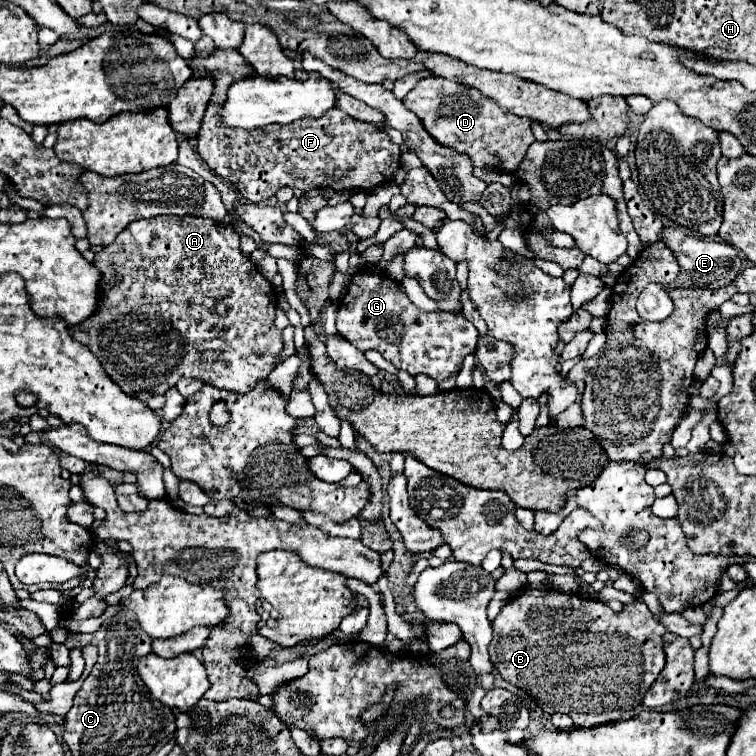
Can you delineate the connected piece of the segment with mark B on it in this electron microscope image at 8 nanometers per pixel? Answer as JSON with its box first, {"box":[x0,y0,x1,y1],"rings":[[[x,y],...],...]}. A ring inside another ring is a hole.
{"box":[488,588,668,728],"rings":[[[552,588],[524,590],[520,596],[510,598],[510,602],[500,610],[492,622],[492,630],[488,652],[498,674],[506,682],[526,690],[542,712],[574,712],[574,722],[582,728],[616,722],[624,712],[638,708],[666,664],[662,636],[668,628],[654,620],[640,598],[632,604],[624,604],[624,610],[614,612],[598,600],[582,602],[576,594],[560,594]]]}

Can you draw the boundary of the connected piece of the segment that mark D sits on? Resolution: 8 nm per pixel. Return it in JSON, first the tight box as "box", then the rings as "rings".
{"box":[404,74,534,174],"rings":[[[434,74],[418,80],[414,90],[404,98],[404,104],[422,120],[426,132],[438,144],[466,152],[474,168],[492,168],[510,174],[520,166],[528,146],[534,142],[530,130],[532,120],[514,116],[472,86],[450,82]]]}

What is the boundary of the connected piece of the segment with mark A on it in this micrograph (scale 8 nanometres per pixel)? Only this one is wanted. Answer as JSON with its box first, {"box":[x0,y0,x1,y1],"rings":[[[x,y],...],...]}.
{"box":[70,215,284,402],"rings":[[[159,215],[156,218],[148,218],[148,220],[134,220],[130,224],[130,228],[120,232],[110,246],[104,246],[100,252],[96,252],[94,266],[102,274],[100,276],[100,288],[98,288],[100,304],[88,320],[70,328],[70,336],[74,340],[78,340],[80,344],[86,344],[92,350],[92,354],[104,366],[106,374],[122,388],[124,394],[146,402],[148,398],[152,398],[156,394],[164,394],[168,388],[176,386],[176,382],[184,376],[198,378],[206,384],[212,384],[214,388],[246,394],[258,382],[266,380],[268,374],[272,372],[274,360],[284,346],[282,344],[282,332],[274,326],[274,312],[276,312],[274,288],[268,280],[264,280],[264,276],[260,276],[254,262],[240,252],[240,234],[234,228],[212,224],[210,220],[196,220],[196,216]]]}

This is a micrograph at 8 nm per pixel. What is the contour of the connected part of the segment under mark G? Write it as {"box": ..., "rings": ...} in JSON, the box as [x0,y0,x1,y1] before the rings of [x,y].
{"box":[336,270,478,384],"rings":[[[370,270],[352,276],[348,292],[338,306],[336,330],[362,352],[378,350],[396,368],[412,376],[430,376],[438,384],[460,372],[464,356],[474,352],[478,340],[478,330],[462,314],[424,312],[408,300],[400,282]]]}

